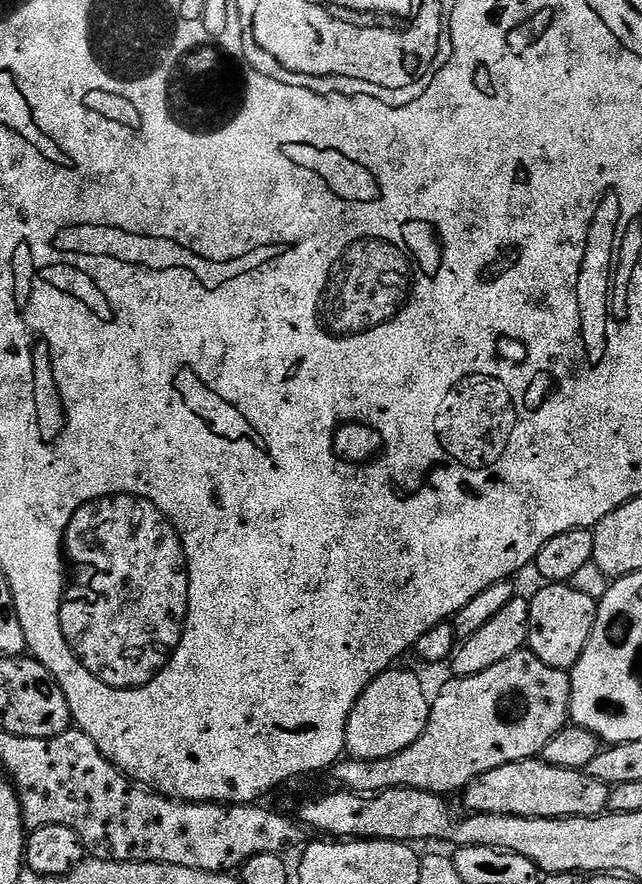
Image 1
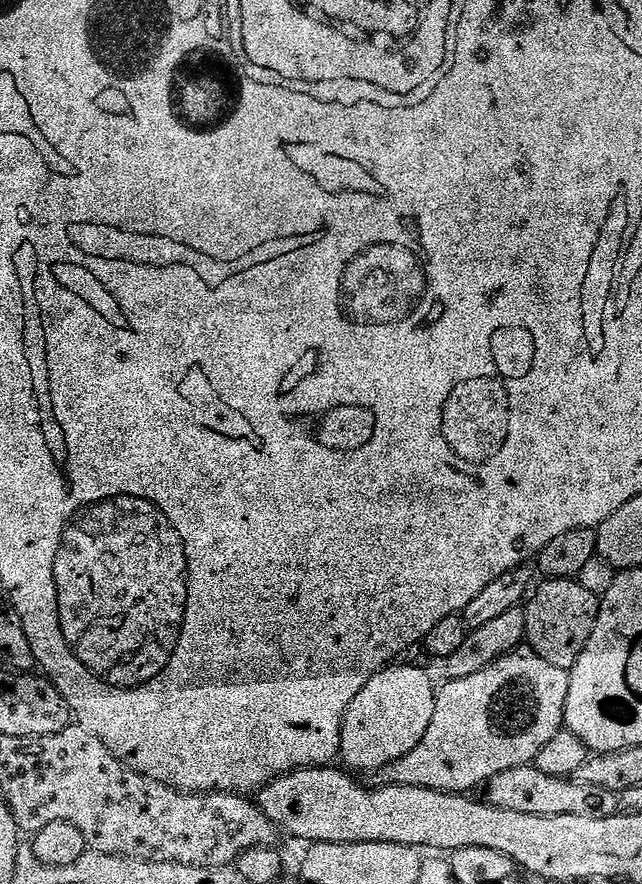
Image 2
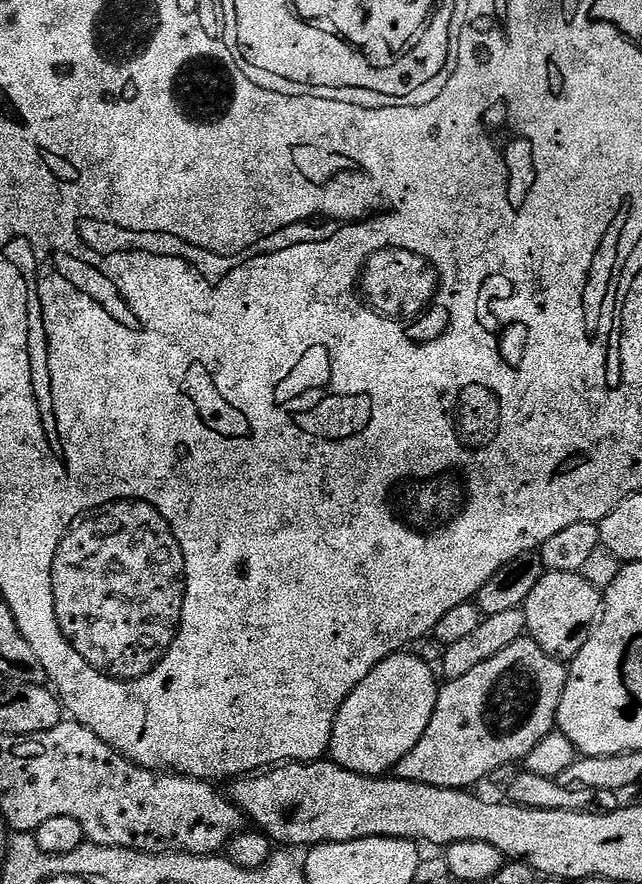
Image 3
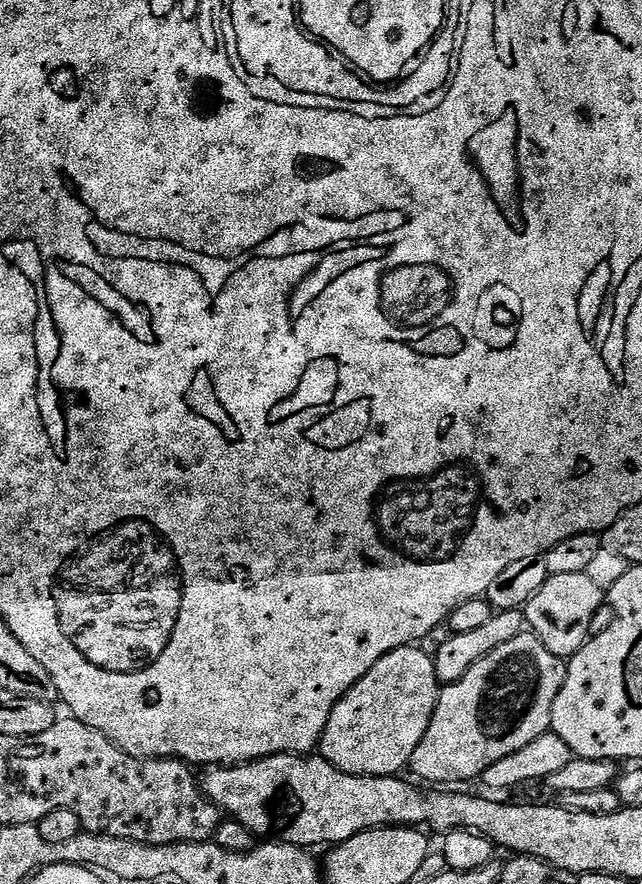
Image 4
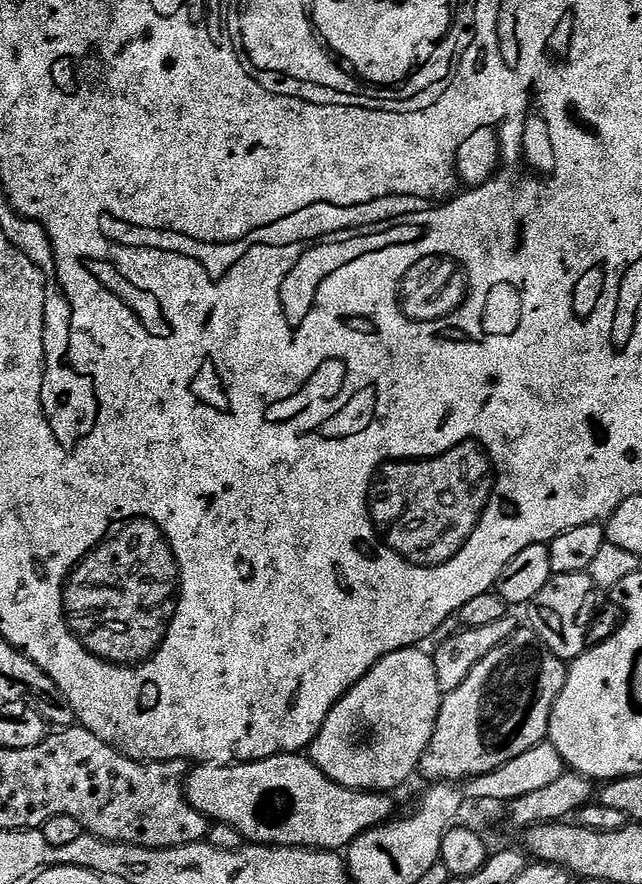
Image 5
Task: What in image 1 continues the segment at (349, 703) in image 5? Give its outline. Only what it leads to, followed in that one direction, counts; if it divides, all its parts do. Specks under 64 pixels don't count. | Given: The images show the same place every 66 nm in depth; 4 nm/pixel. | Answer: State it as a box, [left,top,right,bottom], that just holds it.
[344,671,430,759]

